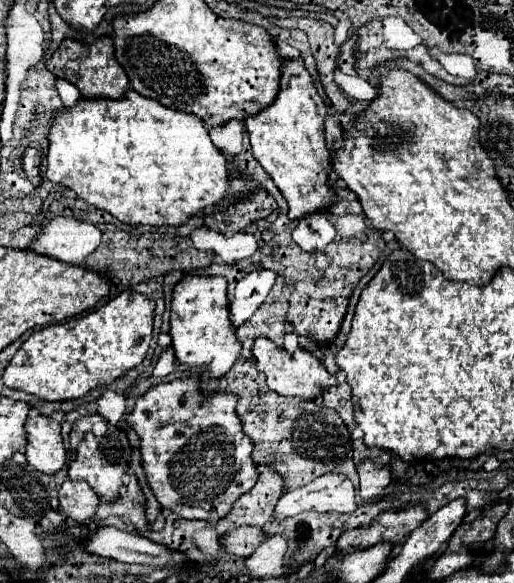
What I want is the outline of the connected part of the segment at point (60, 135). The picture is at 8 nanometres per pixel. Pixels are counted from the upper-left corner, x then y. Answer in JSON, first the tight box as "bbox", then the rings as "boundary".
{"bbox":[47,89,229,225],"boundary":[[[133,89],[127,91],[127,95],[123,99],[81,99],[73,109],[63,109],[55,115],[53,123],[51,123],[51,131],[49,131],[49,153],[47,153],[47,179],[59,185],[65,185],[69,189],[73,189],[77,193],[79,199],[87,201],[89,205],[103,209],[107,213],[111,213],[113,217],[117,217],[121,223],[127,225],[183,225],[187,223],[189,217],[193,217],[195,213],[209,209],[209,207],[217,207],[219,201],[227,195],[229,191],[229,173],[227,173],[227,159],[225,155],[211,143],[209,133],[203,125],[203,121],[199,121],[199,117],[193,117],[191,113],[179,113],[175,109],[167,109],[163,105],[159,105],[157,101],[151,101],[147,97],[139,97]]]}

